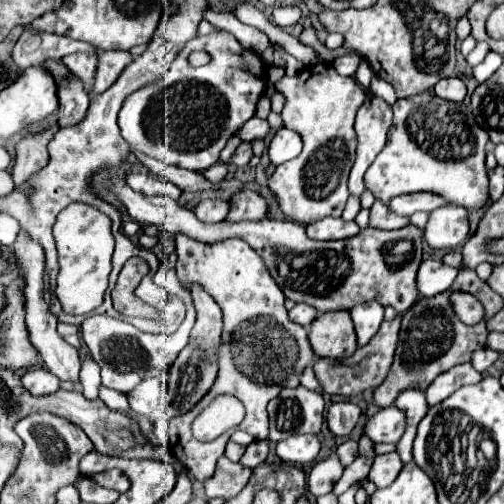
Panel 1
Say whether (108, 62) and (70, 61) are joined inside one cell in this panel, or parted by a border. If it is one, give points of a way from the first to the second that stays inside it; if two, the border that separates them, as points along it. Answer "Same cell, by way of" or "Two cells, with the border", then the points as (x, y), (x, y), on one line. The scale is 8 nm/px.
Two cells, with the border (91, 95), (93, 85), (95, 82), (95, 75), (97, 72), (98, 54)

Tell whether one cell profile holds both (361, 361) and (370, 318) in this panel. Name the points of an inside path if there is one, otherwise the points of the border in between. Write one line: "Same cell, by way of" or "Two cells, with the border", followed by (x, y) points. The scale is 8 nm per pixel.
Two cells, with the border (358, 346), (367, 345), (370, 342), (370, 340), (377, 334), (380, 325), (384, 320)

